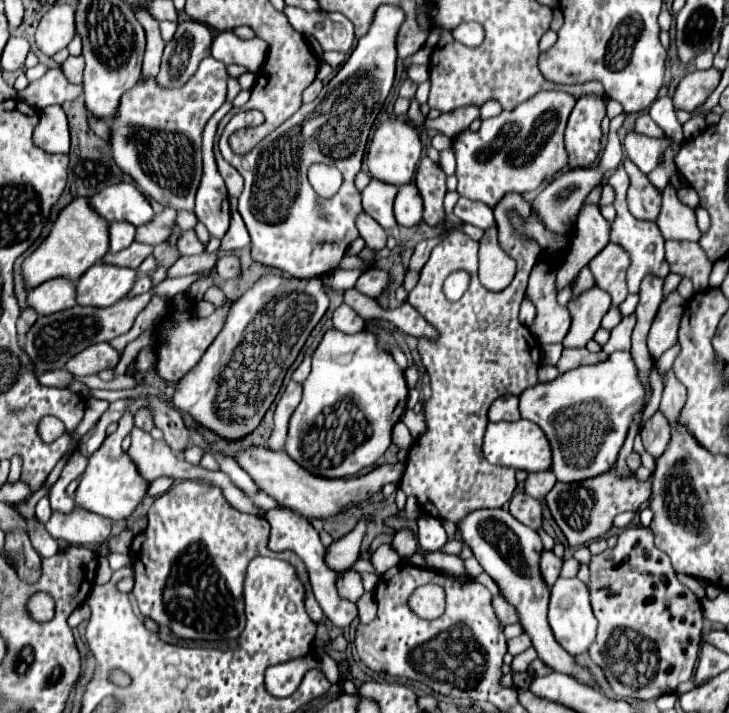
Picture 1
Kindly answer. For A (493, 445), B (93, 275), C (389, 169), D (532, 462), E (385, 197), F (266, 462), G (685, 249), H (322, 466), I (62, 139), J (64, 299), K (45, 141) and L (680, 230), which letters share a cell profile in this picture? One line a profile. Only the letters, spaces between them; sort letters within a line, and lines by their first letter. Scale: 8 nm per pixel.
A D
B
C
E
F
G
H
I K
J
L

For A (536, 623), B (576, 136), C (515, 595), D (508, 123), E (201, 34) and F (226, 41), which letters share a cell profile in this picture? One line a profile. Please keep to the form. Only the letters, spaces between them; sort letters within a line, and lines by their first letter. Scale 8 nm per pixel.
A C
B
D
E
F

